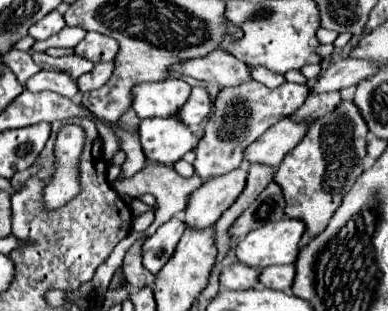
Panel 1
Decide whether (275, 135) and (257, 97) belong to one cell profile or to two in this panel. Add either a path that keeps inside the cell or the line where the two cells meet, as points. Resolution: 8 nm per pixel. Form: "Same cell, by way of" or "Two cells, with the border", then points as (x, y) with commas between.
Two cells, with the border (244, 164), (245, 149), (262, 136), (270, 126), (288, 117)

